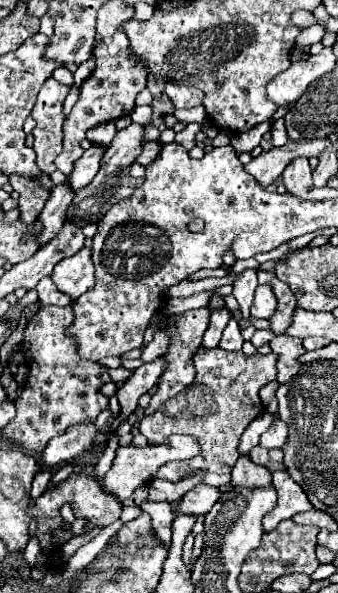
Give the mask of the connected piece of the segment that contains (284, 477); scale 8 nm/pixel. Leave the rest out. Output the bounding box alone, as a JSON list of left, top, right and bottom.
[263,471,313,531]

